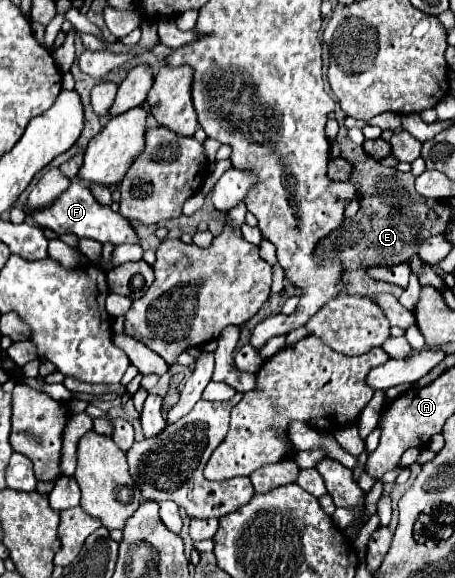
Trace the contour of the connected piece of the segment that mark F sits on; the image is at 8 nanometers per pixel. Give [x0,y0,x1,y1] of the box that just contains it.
[24,181,138,243]

